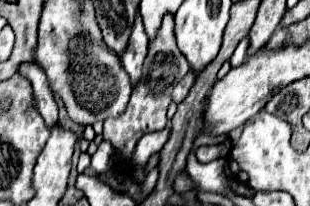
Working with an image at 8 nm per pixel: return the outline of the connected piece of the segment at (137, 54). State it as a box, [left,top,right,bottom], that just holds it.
[122,16,148,86]

